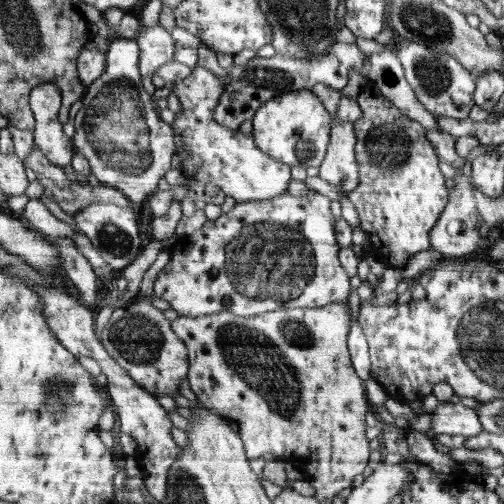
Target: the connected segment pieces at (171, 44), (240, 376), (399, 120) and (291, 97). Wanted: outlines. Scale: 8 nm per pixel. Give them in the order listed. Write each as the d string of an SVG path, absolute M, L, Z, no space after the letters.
M161 25L140 26L134 37L142 49L142 59L139 61L139 71L142 76L152 78L154 73L166 62L173 62L175 58L175 42L171 38L170 30Z
M348 302L322 306L322 308L273 308L268 314L258 314L255 317L241 317L222 311L192 318L190 316L177 317L171 321L172 330L179 335L180 339L187 344L190 351L191 368L188 373L188 380L191 389L197 396L200 403L204 403L212 411L221 414L226 420L232 422L239 431L243 442L246 444L247 457L254 460L270 456L270 458L287 457L288 459L303 459L307 462L306 476L312 487L316 489L315 498L321 503L325 500L334 501L335 497L350 487L354 478L362 472L366 472L368 456L370 456L370 442L366 438L366 386L363 378L356 374L354 363L351 360L350 348L347 346L350 336L350 314L348 314Z
M364 90L358 94L357 102L362 109L362 118L353 124L360 182L356 190L345 196L352 201L358 212L361 229L367 233L370 242L371 253L383 259L387 266L400 269L412 254L431 248L431 231L449 201L448 188L444 186L444 176L438 170L438 152L427 138L427 127L408 118L390 99L380 94L374 96L374 90Z
M294 90L275 94L262 105L252 118L255 142L259 150L274 159L280 159L291 167L316 166L325 158L331 138L331 123L333 118L324 107L321 97L308 90Z

